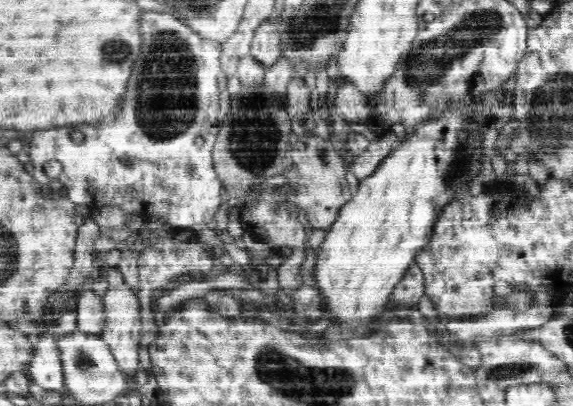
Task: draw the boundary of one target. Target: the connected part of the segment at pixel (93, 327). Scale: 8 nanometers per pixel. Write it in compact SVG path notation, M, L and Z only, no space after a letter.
M90 288L78 299L76 304L76 316L78 316L78 330L86 334L99 335L106 324L105 306L100 298Z

